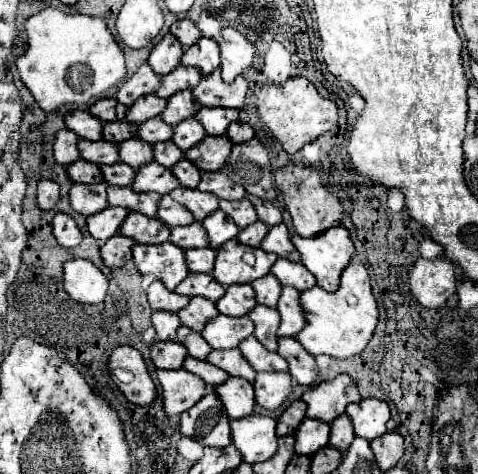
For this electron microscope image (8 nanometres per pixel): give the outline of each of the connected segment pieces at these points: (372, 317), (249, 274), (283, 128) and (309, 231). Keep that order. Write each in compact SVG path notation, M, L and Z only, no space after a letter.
M348 264L342 272L342 282L336 292L326 292L314 286L300 294L300 304L306 310L306 328L296 334L300 344L314 356L328 354L332 358L350 358L360 354L370 342L378 324L378 304L372 292L368 270L362 264Z
M228 240L216 252L216 264L212 276L222 284L250 284L256 278L262 278L270 272L276 262L276 254L264 252L262 248L250 248L246 244L238 244L238 240Z
M304 76L290 78L286 84L262 86L262 90L258 92L256 108L272 136L288 154L296 154L304 144L316 140L338 124L338 106L332 100L320 96L316 86Z
M300 162L288 164L274 174L274 184L282 192L286 206L292 214L296 236L302 236L302 238L318 236L318 234L326 232L326 228L334 228L340 224L340 220L344 216L342 200L334 192L330 192L326 184L320 182L320 172L316 168L304 166Z

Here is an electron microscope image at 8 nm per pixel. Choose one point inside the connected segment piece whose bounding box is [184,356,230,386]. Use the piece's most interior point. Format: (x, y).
(203, 368)

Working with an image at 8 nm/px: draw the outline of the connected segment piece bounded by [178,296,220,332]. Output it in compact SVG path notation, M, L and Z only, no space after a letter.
M200 296L190 298L190 304L186 308L182 308L182 312L178 312L182 324L192 328L194 332L200 332L208 324L208 320L212 320L218 314L220 312L218 312L216 304L212 300L200 298Z

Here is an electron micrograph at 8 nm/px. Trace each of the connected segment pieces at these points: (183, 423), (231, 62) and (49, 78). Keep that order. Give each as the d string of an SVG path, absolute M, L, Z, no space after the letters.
M212 392L180 414L180 432L212 448L226 448L232 444L230 418L222 412L222 400L212 396Z
M224 28L218 44L220 44L220 58L222 58L220 64L222 80L232 82L236 76L244 74L250 68L256 48L236 28Z
M44 8L26 20L28 50L16 60L26 88L44 112L64 104L86 104L120 84L126 76L126 56L102 18L66 14L58 8Z

